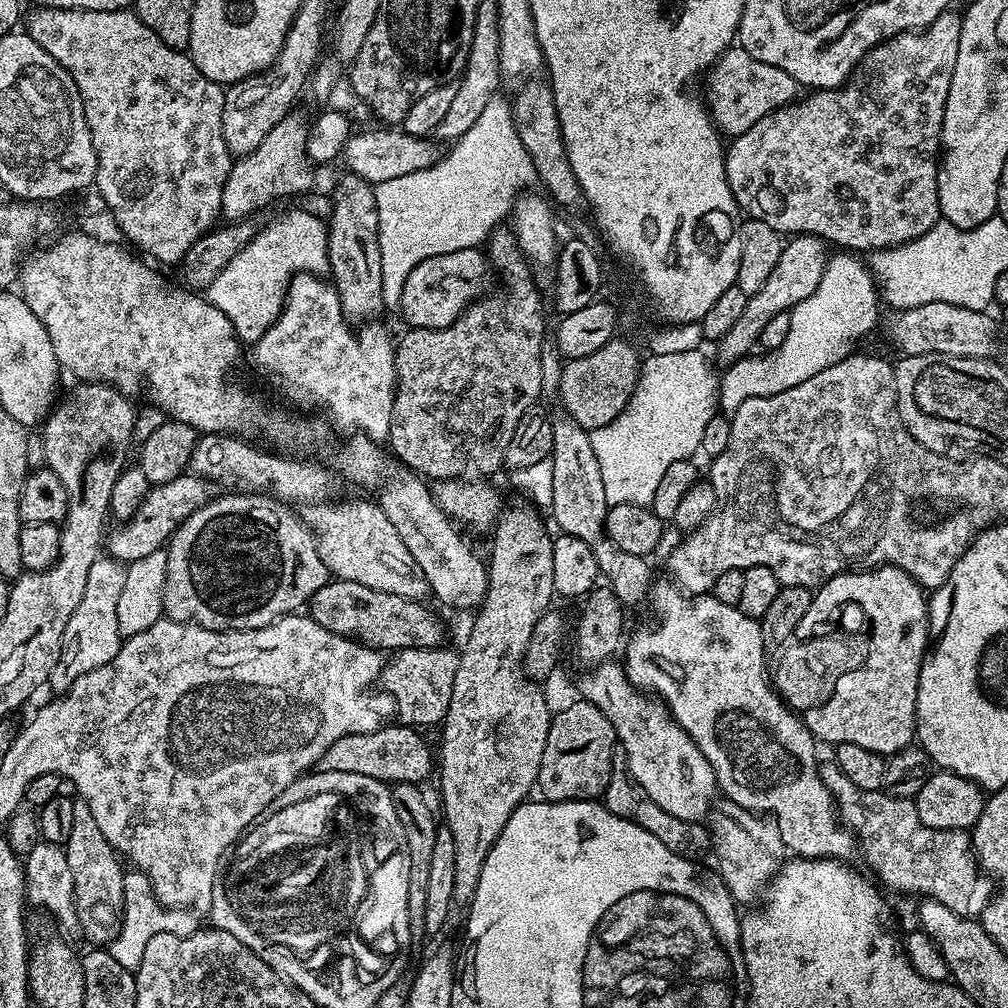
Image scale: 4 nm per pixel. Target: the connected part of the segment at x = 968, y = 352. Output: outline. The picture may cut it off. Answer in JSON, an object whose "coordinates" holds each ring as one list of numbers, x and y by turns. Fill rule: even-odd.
{"coordinates":[[926,302,926,306,889,311,888,336,905,356,950,354,958,358,988,358,996,348,996,324,988,315,987,311,966,310,950,302]]}

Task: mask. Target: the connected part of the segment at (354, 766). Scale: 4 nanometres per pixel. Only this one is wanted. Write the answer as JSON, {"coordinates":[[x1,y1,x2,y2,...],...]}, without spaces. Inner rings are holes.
{"coordinates":[[392,722,367,734,344,735,330,746,319,759,317,771,362,773,387,784,422,783,434,770,434,752,422,738,419,729,411,725]]}

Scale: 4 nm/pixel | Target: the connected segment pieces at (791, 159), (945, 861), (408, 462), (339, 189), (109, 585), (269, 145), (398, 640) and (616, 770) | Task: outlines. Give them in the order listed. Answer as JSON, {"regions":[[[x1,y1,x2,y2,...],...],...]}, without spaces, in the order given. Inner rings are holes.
{"regions":[[[949,10,938,18,934,18,934,22,926,28,901,32,898,36,892,36,883,44,879,44,877,48,872,48,860,59,855,72,848,77,848,81,841,88,822,88,808,94,808,97,805,95,799,102,776,108,758,122,754,122,754,126,750,126,750,130,735,137,727,145,724,165,728,185,741,213,758,222,766,222,766,226,770,226,775,232,819,236,825,242,833,240,834,243,840,244,836,246,844,250,851,250,856,254,871,254,877,248,893,248,895,244,905,244,933,228,937,220,941,219,938,182,936,181,937,148,942,130,942,118,946,110,946,94,950,94,950,78,954,78,954,66,958,62,961,19,959,11]],[[828,762,828,764,821,763,819,769,822,782,826,786,826,790,830,790,835,807,838,809,841,824,852,833,859,851,861,853,864,851,865,862,876,871,876,874,880,879,896,880,892,884,894,889,902,892,913,892,913,894,916,895,916,898,927,898,934,902,942,902,942,906,950,906,950,910,954,910,954,914,960,915,962,912,975,912,976,914,976,908,980,909,982,912,984,911,980,906,980,904,983,904,985,907,988,905,984,900,984,884,980,884,984,876,980,871,979,864,976,862,976,854,972,851,972,837,967,831,961,830,959,832,951,832,950,830,938,830,937,828,926,826,922,822,922,818,918,818,918,810,911,799,905,798,900,794,889,794,884,790,878,792,867,792,866,790,862,790,858,786,854,786,854,782,850,782,850,778,846,778,846,774,842,774,842,770,835,762]],[[511,231,493,232,486,241,486,255,499,279,500,276,504,279,501,292,493,291,468,305,458,319,445,328,408,328,396,344,394,414,386,444,391,455,404,467,432,482,492,478,499,468,505,467,504,455,516,433,517,422,533,411,532,403,542,396,542,350,546,340,541,289]],[[351,174,344,177,336,184,332,192,332,217,326,220,328,232,328,272,331,283,336,289,344,315,349,321,368,322,379,312,385,311,382,298,382,254,378,246,378,206,373,185,367,184,362,178]],[[101,558,90,566,90,574,86,578,86,591,82,593,82,602,70,614,70,622,66,622,66,634,62,634,62,650,58,654,58,662,47,682,53,693,63,694,68,691,82,674,90,670,98,670,98,666,106,666,114,654,118,654,122,637,118,630,118,598,122,594,122,586,126,583,125,565,119,560]],[[298,112,288,113,278,126,274,126,274,130,266,134,266,138,262,138,258,150,239,157,233,163,222,190,220,214,225,221,247,220,253,215,251,212,274,203,279,196,296,196,311,186,314,164,307,154,309,125,307,118,305,120]],[[329,579,322,590,313,594,306,605,307,615,311,616,318,626,330,630,339,636,355,638,376,650,399,650,402,648,438,648,445,643,444,624,427,608,427,603,402,598,398,594,386,594,386,590,370,590,370,586,362,586,358,582,349,580]],[[619,750,613,751,612,754,612,773,602,803,614,814,642,826,642,830,650,830,650,834,654,834,658,842,670,846,670,850,674,850,674,854,682,858,699,861,704,858,700,856,706,855,707,852,709,855,712,848,711,831,703,823,676,818,662,810,662,806,658,806,658,802,654,802,654,798,650,798,650,794,646,794,646,790,642,790,642,786,638,786,636,779,628,773,628,760]]]}

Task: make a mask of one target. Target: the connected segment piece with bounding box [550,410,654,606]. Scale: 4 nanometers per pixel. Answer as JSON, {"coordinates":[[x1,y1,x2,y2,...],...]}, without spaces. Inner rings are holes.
{"coordinates":[[563,410,551,413,552,429,554,430,554,447,550,457,554,466,554,498,550,515,556,519,559,531,566,536,582,538,590,550,594,550,594,558,598,558,601,577,608,576,607,583,621,604,645,603,654,583,652,568,649,561,638,554,628,554,606,534,604,523,609,510,606,498,605,483,602,482,602,470,599,469,598,457,594,454,594,446,589,436,589,429,578,426,574,418]]}

